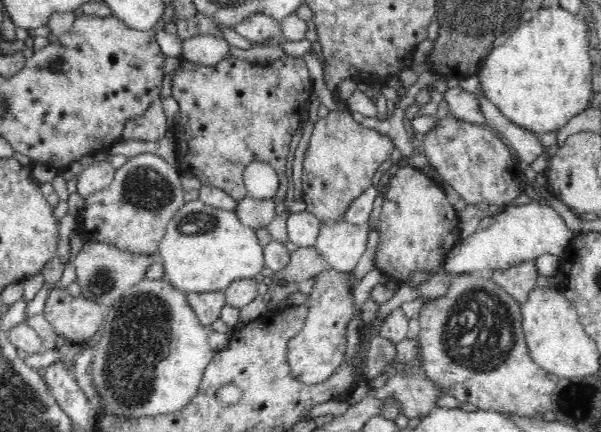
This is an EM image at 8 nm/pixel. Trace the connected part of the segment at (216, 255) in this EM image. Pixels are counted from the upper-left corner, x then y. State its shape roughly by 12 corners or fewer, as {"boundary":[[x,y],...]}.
{"boundary":[[183,204],[158,247],[183,293],[266,273],[256,229]]}

